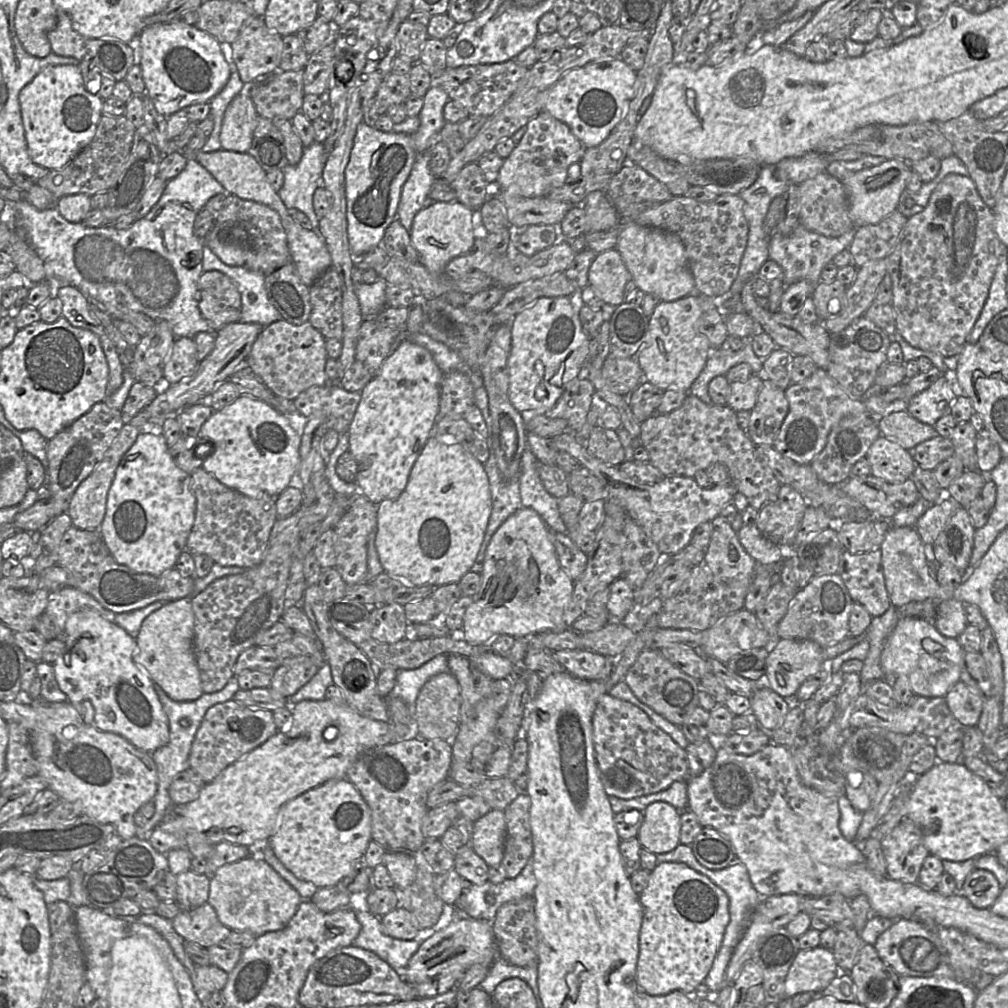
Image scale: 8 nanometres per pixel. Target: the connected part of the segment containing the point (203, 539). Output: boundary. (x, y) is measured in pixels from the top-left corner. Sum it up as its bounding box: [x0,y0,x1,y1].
[187,467,278,568]

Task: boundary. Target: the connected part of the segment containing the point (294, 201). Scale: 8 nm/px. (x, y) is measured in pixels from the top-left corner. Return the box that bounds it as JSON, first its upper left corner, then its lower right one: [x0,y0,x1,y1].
[277,142,328,230]

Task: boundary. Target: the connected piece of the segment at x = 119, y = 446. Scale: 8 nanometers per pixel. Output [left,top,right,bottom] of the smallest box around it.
[67,409,145,530]

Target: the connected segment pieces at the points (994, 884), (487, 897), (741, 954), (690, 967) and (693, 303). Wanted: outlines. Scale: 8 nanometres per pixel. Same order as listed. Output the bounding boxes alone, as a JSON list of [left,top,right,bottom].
[[962,868,1001,909],[456,859,536,922],[723,893,813,985],[636,862,729,996],[637,293,712,391]]

